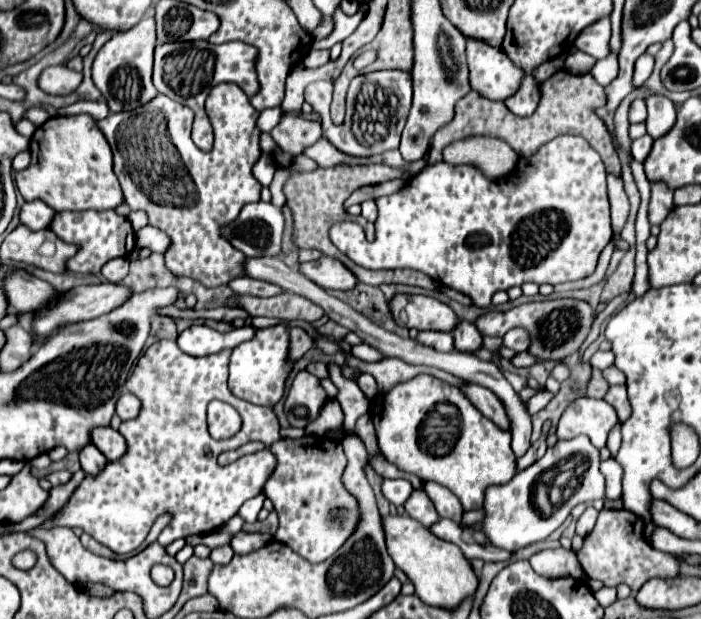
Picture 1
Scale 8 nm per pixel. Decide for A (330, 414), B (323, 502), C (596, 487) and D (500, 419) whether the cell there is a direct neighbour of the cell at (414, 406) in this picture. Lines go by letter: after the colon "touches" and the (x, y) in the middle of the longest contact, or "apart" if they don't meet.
A: apart
B: apart
C: touches (495, 485)
D: touches (480, 411)

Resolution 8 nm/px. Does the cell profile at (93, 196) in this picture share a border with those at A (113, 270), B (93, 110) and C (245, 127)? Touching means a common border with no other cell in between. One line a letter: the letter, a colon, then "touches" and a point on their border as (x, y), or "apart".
A: apart
B: touches (78, 114)
C: touches (112, 159)

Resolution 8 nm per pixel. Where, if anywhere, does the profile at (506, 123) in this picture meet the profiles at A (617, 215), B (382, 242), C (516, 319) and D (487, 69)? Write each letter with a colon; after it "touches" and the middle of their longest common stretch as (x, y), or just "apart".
A: touches (613, 174)
B: touches (576, 135)
C: apart
D: touches (485, 97)

